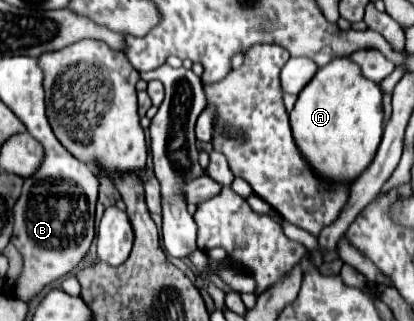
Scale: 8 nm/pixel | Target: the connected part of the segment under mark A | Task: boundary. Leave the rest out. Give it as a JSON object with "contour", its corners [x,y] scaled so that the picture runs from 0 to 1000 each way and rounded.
{"contour":[[[843,181],[800,187],[771,212],[746,262],[722,287],[713,336],[698,355],[708,436],[737,505],[795,573],[862,561],[896,511],[925,417],[925,330],[915,262],[886,249],[872,212]]]}

